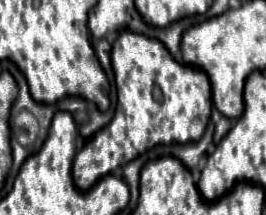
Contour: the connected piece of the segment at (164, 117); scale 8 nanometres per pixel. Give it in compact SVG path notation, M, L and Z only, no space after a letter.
M122 31L112 45L112 67L118 89L116 115L106 129L92 135L74 159L72 177L80 191L88 191L100 177L110 175L158 143L198 141L210 119L212 87L208 75L174 61L160 41Z

